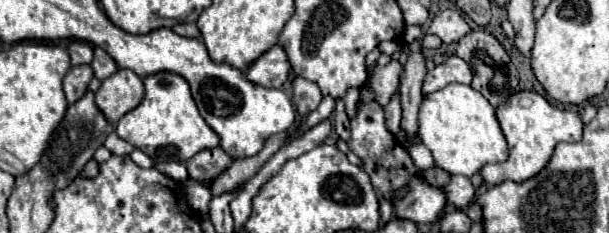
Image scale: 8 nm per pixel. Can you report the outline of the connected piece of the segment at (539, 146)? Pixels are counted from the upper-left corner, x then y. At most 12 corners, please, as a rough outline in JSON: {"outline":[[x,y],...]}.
{"outline":[[533,91],[499,105],[509,157],[481,167],[489,185],[525,181],[557,143],[579,141],[581,117]]}

